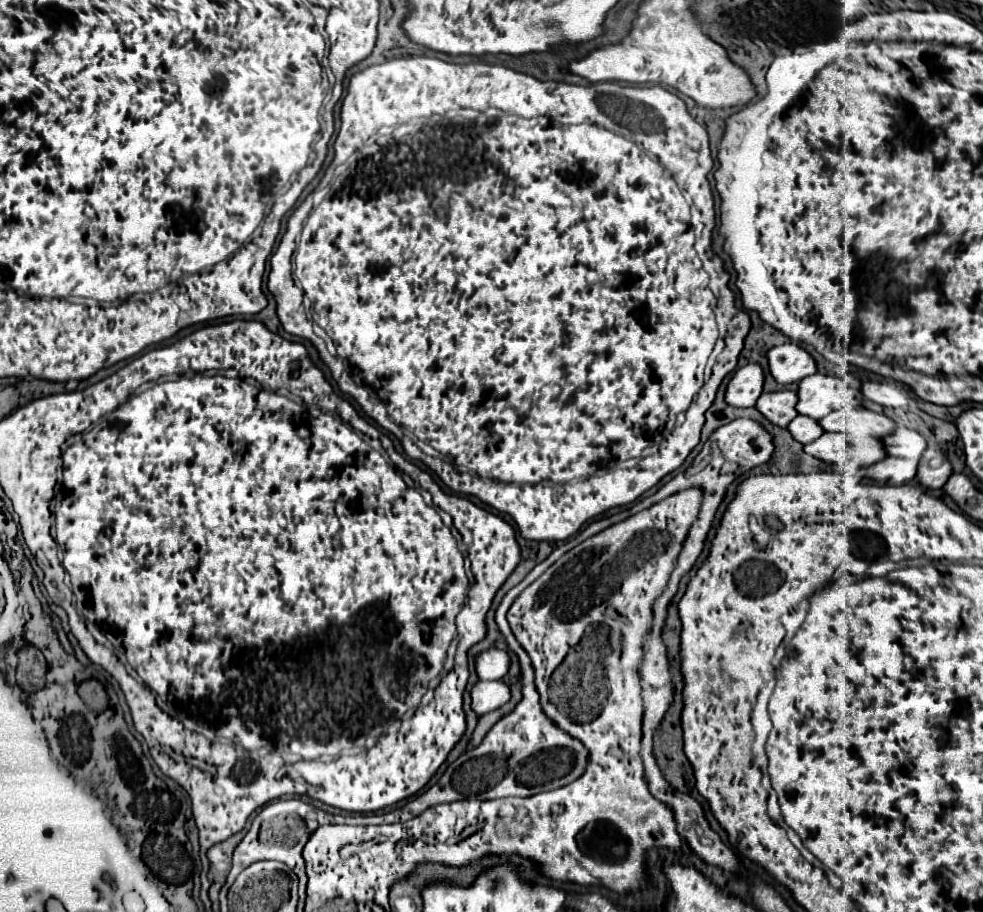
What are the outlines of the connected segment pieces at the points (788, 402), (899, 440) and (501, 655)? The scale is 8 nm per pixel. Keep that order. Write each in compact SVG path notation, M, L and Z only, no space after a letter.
M782 390L782 392L770 392L770 394L762 394L760 400L756 402L756 408L774 424L786 428L796 416L798 416L798 410L796 410L796 404L798 404L798 396L796 392L790 392L790 390Z
M898 426L896 432L892 432L892 436L886 436L884 446L888 446L890 456L914 458L914 460L918 460L928 448L922 434L918 434L916 430L904 428L904 426Z
M490 648L476 658L476 672L480 680L500 680L510 668L510 654L500 648Z

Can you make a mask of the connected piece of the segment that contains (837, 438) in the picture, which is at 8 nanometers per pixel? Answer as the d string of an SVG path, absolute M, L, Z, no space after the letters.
M824 432L818 440L804 446L804 450L824 462L844 464L848 460L848 442L840 432Z

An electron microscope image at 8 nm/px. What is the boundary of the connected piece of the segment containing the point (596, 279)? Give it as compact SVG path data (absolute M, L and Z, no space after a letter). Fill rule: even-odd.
M410 56L410 58L394 58L380 66L370 66L354 74L350 78L350 86L342 104L340 118L342 118L342 126L333 145L334 160L318 186L327 186L336 178L332 190L316 208L311 193L304 200L304 204L301 204L290 216L288 230L282 236L270 260L272 270L268 276L268 290L274 294L278 302L276 312L288 334L308 338L308 319L310 319L313 324L326 330L330 338L336 342L336 354L331 354L340 356L344 364L348 364L348 372L350 372L350 376L348 372L340 372L340 382L338 382L340 390L350 394L364 408L364 412L370 418L374 418L382 428L390 430L396 438L400 438L404 444L404 452L412 460L420 460L428 468L432 468L452 492L476 496L482 502L490 504L492 508L510 514L518 524L520 534L528 540L566 540L574 532L578 532L586 520L614 506L632 504L638 496L642 496L646 490L656 486L666 474L674 472L686 460L692 448L700 442L700 430L706 422L704 414L712 406L716 398L716 390L724 380L724 376L736 368L738 354L742 352L744 338L750 330L748 312L736 308L736 296L728 288L730 274L724 270L724 262L716 256L716 252L712 252L712 230L716 226L716 220L714 220L714 196L708 182L708 172L712 170L714 160L710 156L708 132L698 122L694 122L694 118L686 110L686 104L676 94L660 86L622 88L618 82L600 82L590 86L576 86L566 82L542 82L536 80L534 76L514 72L512 68L500 64L480 64L480 62L452 64L430 56ZM638 144L644 150L656 154L662 164L650 158ZM684 198L692 202L704 216L702 222L706 228L702 234L704 236L710 234L704 252L714 260L714 266L720 272L718 308L724 312L728 324L726 346L722 354L716 358L712 376L706 384L704 384L704 366L714 348L714 342L718 340L718 324L714 320L714 310L712 310L716 306L716 298L708 288L710 276L702 268L702 260L694 250L696 236L690 224L690 206ZM304 297L310 298L312 303L311 317L305 310ZM684 410L686 410L684 424L674 428L676 416ZM414 438L430 444L434 450L442 454L442 458L424 454L414 444Z

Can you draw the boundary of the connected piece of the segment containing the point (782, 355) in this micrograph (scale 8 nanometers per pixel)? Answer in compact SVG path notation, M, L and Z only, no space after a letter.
M792 342L774 346L768 352L768 364L770 364L770 372L778 384L800 382L802 378L818 372L814 358L804 348L800 348L798 344L792 344Z

